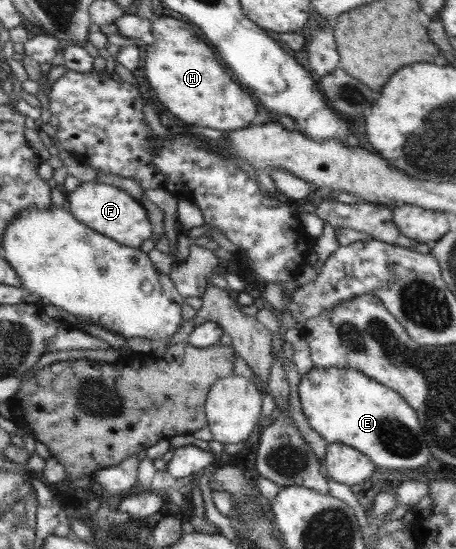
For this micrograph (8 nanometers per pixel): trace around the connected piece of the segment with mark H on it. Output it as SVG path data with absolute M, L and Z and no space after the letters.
M164 16L164 18L156 18L151 22L151 32L154 37L152 48L144 52L144 72L146 80L150 83L152 90L156 90L156 98L160 98L160 102L180 120L184 120L186 124L196 124L196 126L206 126L206 128L216 128L216 130L240 130L250 126L250 120L254 120L254 116L258 114L254 100L244 92L244 88L240 88L224 70L224 66L216 60L214 50L202 40L198 38L198 34L186 24L180 22L176 18Z

